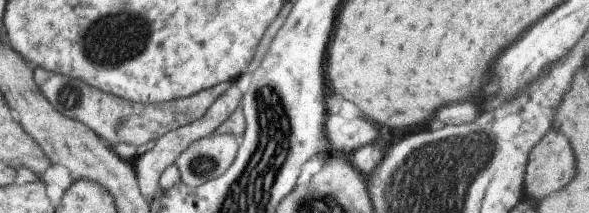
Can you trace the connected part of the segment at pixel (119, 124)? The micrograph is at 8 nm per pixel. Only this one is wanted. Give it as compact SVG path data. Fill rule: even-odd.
M35 67L35 83L41 89L41 93L47 97L47 101L65 117L77 119L83 125L87 125L89 129L103 137L105 141L111 143L111 147L119 145L119 143L127 143L127 145L135 145L141 147L143 143L155 141L166 133L174 129L183 127L207 113L207 109L215 103L231 87L231 82L223 82L205 91L200 91L191 97L183 99L175 99L164 103L132 103L127 99L121 99L117 95L101 91L97 87L91 87L79 79L59 75L59 73L47 73L45 69L37 69Z

